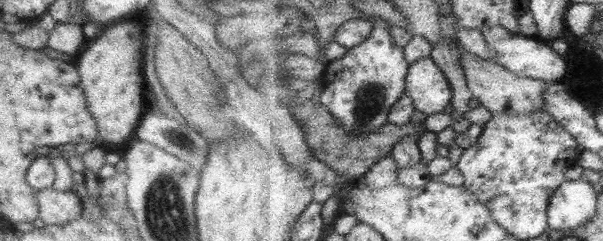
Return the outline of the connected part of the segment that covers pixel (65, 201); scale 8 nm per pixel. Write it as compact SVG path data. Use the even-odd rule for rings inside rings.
M41 189L35 193L38 218L44 225L61 225L73 221L82 212L82 199L76 193L57 191L57 189Z

